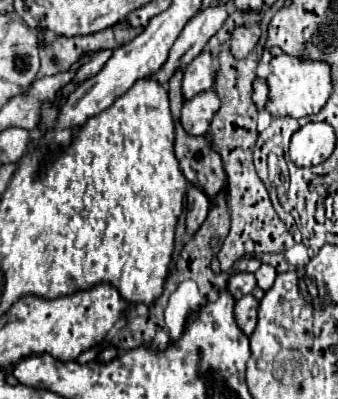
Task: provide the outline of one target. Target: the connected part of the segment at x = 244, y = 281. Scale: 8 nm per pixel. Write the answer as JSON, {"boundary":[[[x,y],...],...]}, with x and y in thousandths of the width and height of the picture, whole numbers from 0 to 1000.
{"boundary":[[[698,682],[675,702],[675,727],[698,752],[740,737],[751,727],[751,717],[757,717],[757,692],[740,682]]]}

